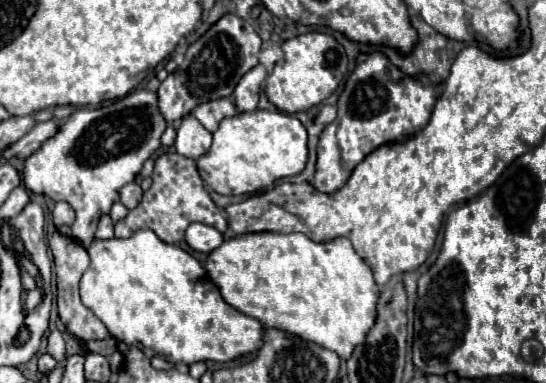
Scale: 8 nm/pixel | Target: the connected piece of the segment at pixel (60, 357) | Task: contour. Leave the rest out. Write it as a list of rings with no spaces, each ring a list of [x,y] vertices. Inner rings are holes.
[[[58,330],[50,332],[46,352],[48,352],[48,354],[50,354],[58,364],[64,362],[64,358],[66,358],[66,342],[64,342],[64,338],[62,338],[62,334],[60,334]]]

